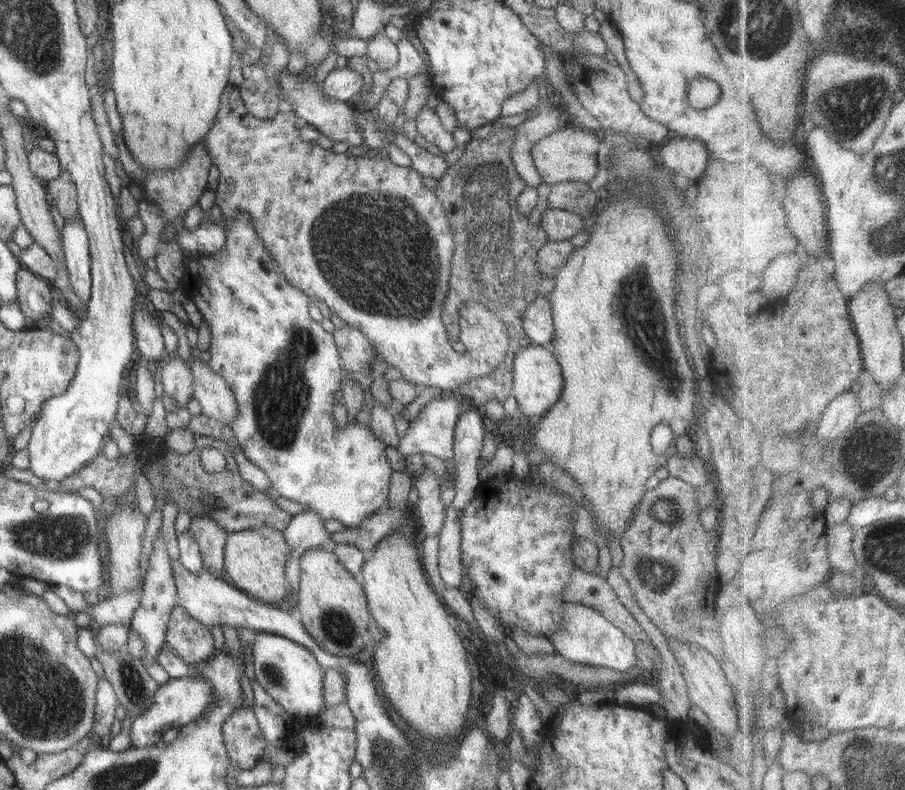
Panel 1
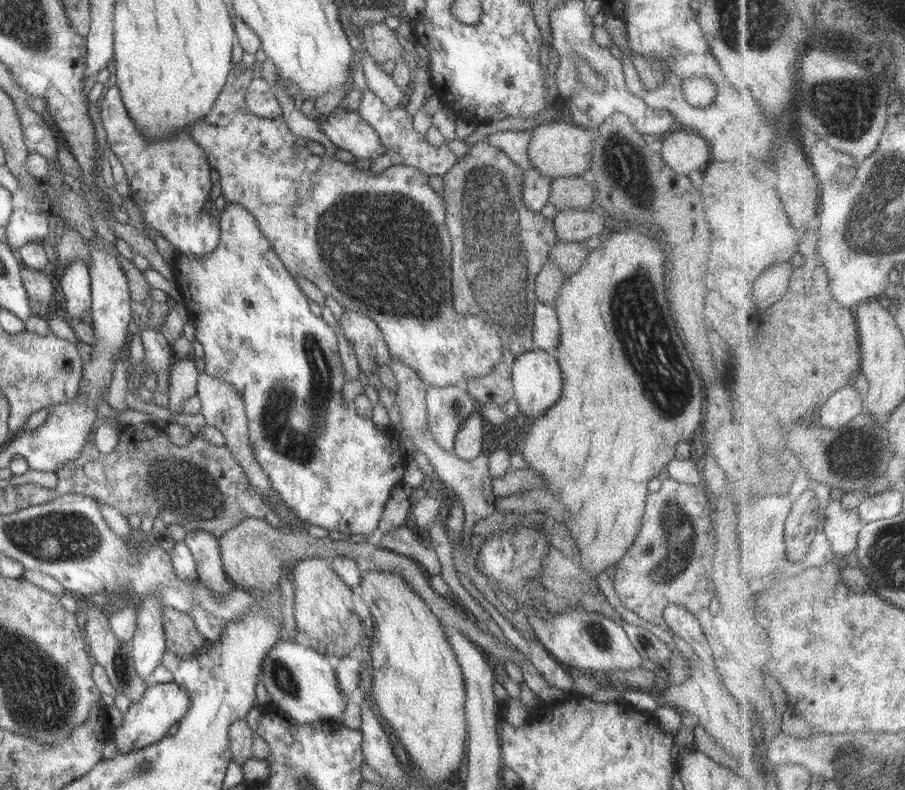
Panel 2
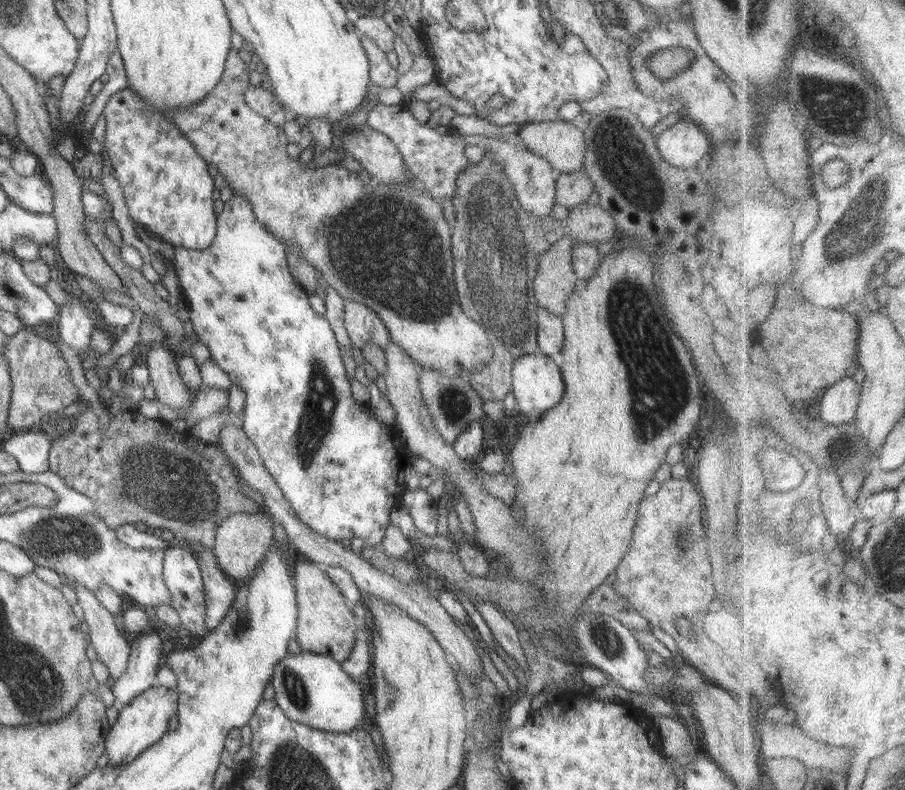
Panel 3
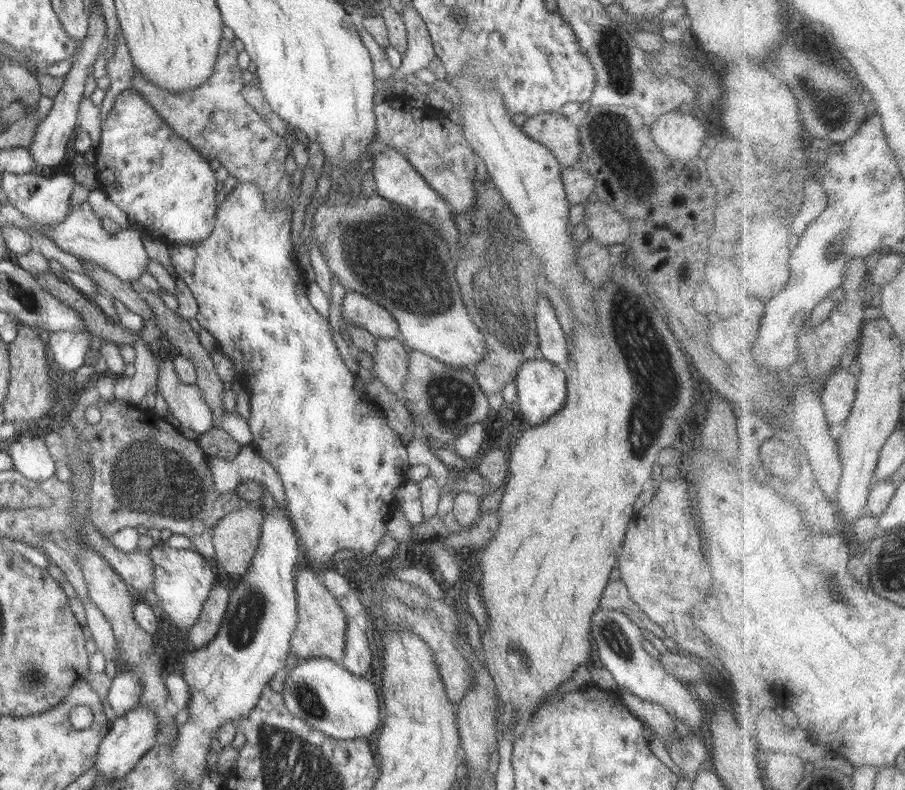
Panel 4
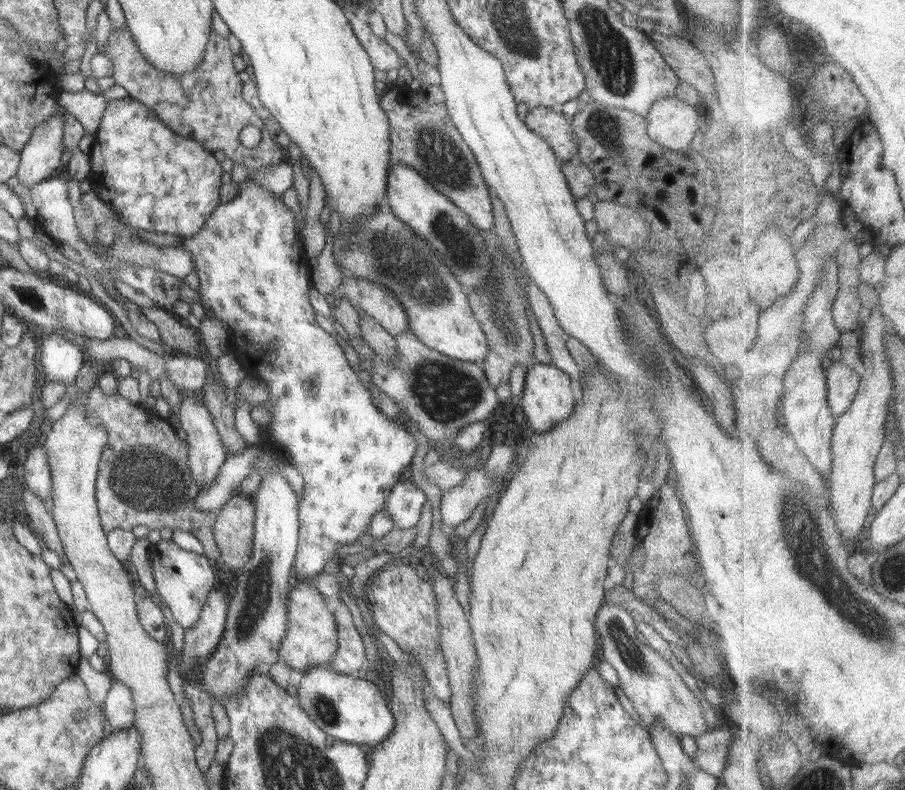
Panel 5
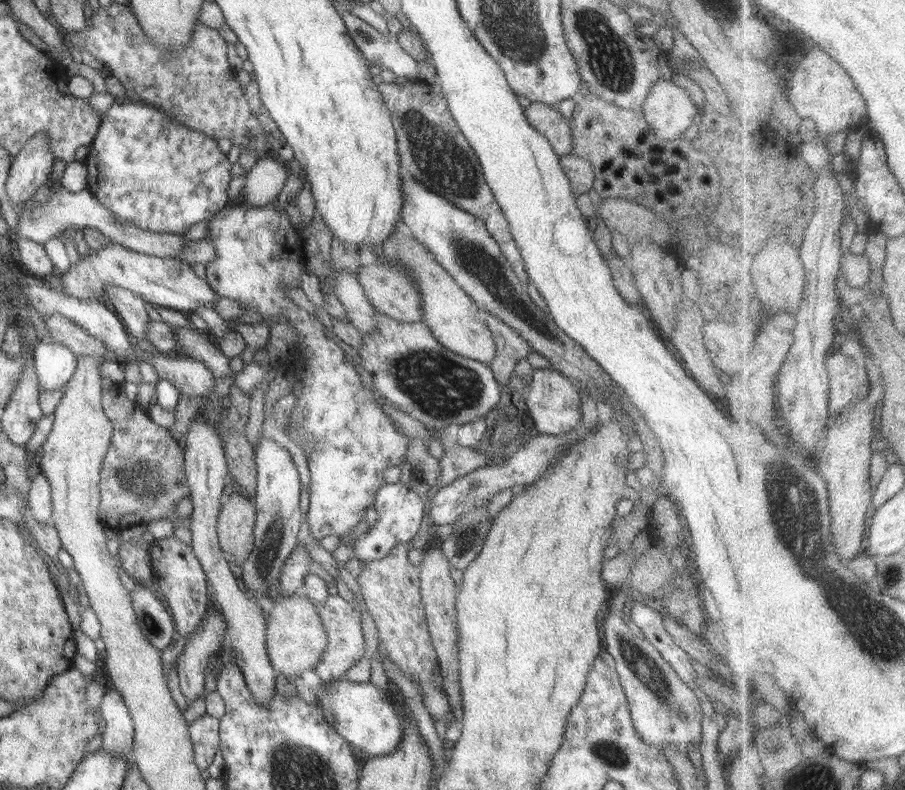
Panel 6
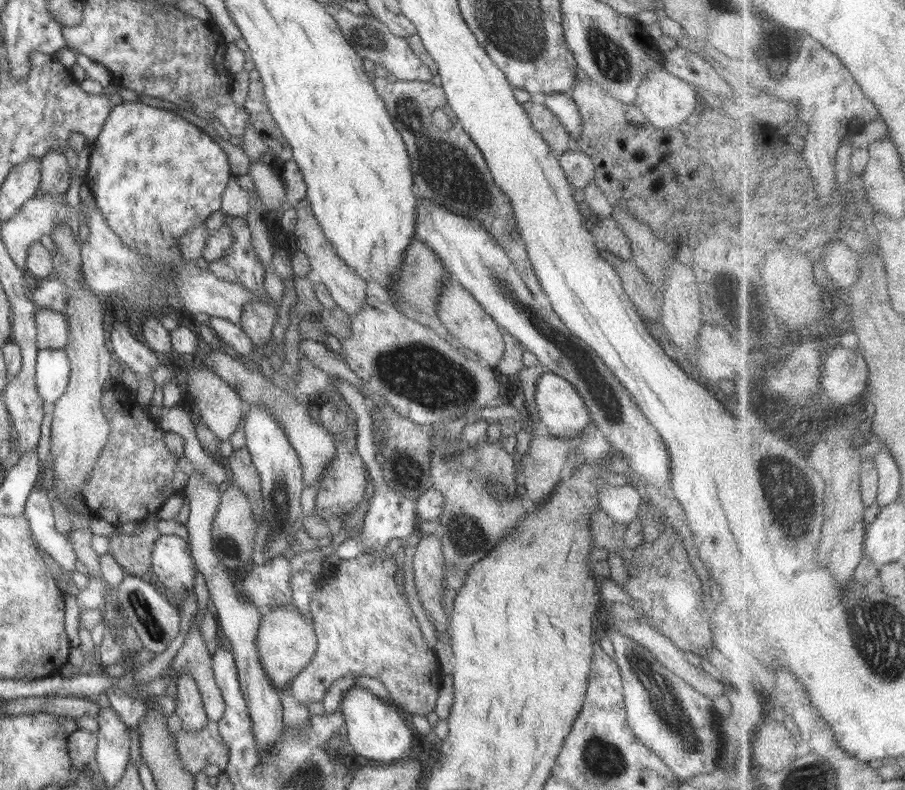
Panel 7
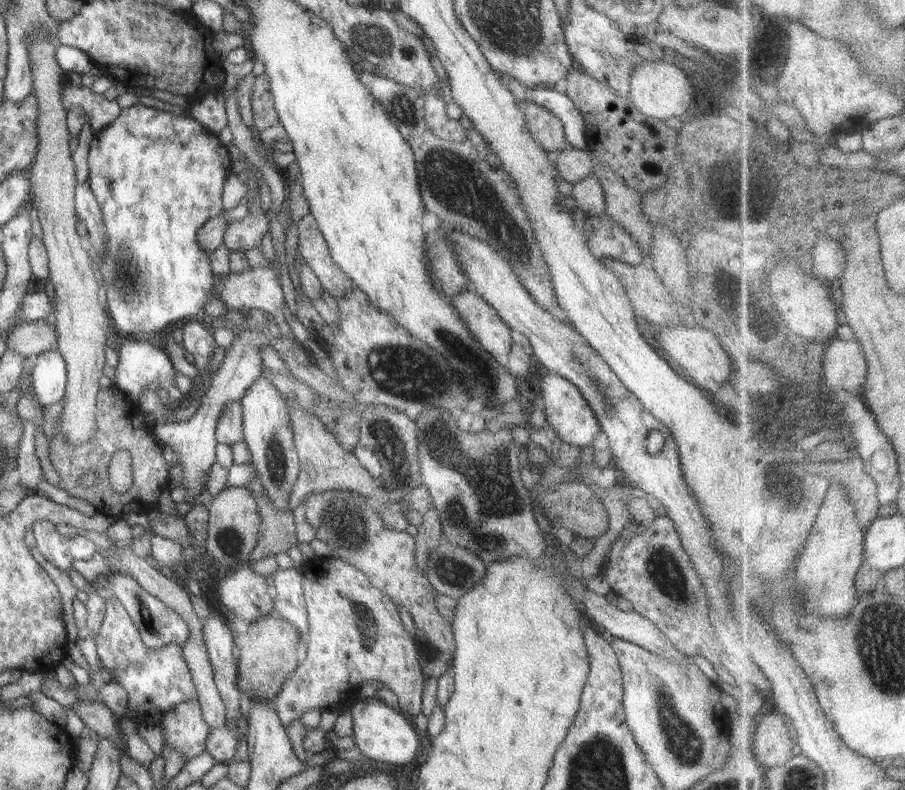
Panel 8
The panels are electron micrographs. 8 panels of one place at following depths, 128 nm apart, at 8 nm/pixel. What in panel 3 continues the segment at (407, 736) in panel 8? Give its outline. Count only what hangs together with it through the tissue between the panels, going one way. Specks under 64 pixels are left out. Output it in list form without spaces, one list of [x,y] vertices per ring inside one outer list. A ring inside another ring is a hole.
[[[288,652],[270,678],[275,701],[282,711],[300,724],[326,732],[352,732],[368,719],[364,706],[364,680],[354,680],[334,658],[308,652]]]

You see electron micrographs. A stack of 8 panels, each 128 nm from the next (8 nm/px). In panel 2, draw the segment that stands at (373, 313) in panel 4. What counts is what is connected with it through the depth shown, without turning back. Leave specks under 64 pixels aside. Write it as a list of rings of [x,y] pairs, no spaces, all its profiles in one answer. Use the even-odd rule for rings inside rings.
[[[344,311],[338,329],[344,331],[348,343],[354,347],[358,366],[365,374],[373,374],[380,365],[388,365],[391,361],[384,335],[368,315],[360,311]]]

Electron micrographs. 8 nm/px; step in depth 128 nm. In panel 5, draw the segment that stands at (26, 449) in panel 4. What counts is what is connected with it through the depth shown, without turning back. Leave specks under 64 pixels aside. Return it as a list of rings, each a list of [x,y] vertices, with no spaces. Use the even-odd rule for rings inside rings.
[[[39,445],[30,449],[26,462],[20,468],[23,482],[28,485],[31,492],[34,492],[42,501],[49,500],[53,486],[43,446]]]

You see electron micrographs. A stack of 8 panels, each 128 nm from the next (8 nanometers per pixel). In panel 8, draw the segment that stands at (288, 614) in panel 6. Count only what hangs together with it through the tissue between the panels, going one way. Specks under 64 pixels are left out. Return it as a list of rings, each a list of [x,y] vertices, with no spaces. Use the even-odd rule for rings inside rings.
[[[273,612],[252,621],[245,633],[234,637],[234,642],[238,688],[240,688],[240,692],[243,693],[244,697],[272,700],[280,692],[284,681],[292,674],[292,671],[296,670],[296,667],[304,657],[303,638],[300,638],[300,634],[296,632],[292,623],[280,618],[280,616],[273,615]]]

